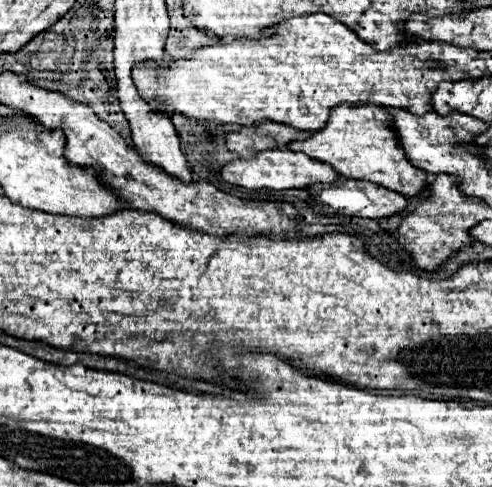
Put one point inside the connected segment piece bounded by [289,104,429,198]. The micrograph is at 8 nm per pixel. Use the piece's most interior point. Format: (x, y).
(359, 142)

